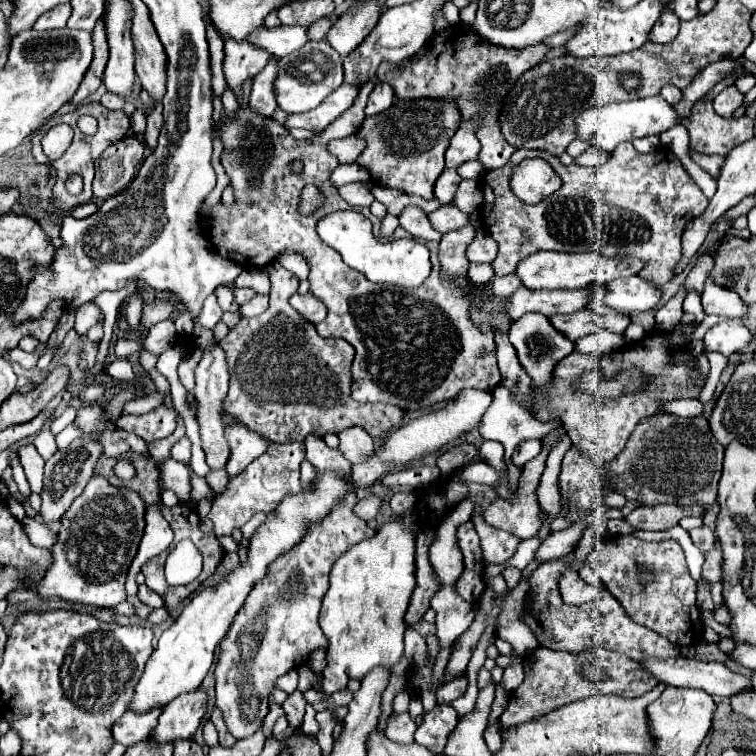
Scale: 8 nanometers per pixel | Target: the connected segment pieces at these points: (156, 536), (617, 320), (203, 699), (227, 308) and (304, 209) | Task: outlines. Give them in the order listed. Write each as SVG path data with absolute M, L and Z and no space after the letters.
M151 506L147 508L147 514L145 514L145 534L143 534L143 540L139 544L139 552L137 552L137 558L133 560L131 568L129 568L125 589L129 596L136 595L138 592L138 584L135 581L135 576L139 572L139 568L153 556L161 554L163 550L167 550L173 542L173 530L169 528L167 520L161 516L159 508L157 506Z
M601 308L601 310L581 310L575 314L551 316L551 324L567 338L579 340L587 334L597 332L599 328L621 334L631 324L631 320L629 320L629 316L623 316L623 314L615 312L613 308Z
M203 688L195 692L185 692L177 696L163 714L159 716L159 724L151 732L157 742L175 742L179 738L189 738L201 724L201 718L207 714L209 694Z
M227 286L217 288L217 298L219 298L219 306L223 308L223 312L239 312L241 310L241 306L235 304L235 300L233 300L233 290Z
M307 186L303 190L303 196L301 196L301 204L299 204L299 212L301 214L311 214L313 210L317 210L321 206L323 198L319 194L319 190L315 186Z

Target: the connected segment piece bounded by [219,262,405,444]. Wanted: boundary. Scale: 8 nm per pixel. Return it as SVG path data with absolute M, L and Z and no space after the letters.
M271 262L267 270L271 278L269 310L255 318L241 318L241 322L231 328L223 340L219 340L219 348L223 348L231 372L231 384L227 400L223 402L223 410L235 416L253 432L259 432L261 436L267 436L269 440L279 444L303 442L309 434L339 434L341 430L351 426L363 426L373 438L379 438L391 428L401 426L405 412L399 406L371 402L363 404L349 398L351 362L355 356L353 346L341 338L321 338L315 332L315 326L289 306L289 298L299 288L299 278L293 272L285 270L279 262Z

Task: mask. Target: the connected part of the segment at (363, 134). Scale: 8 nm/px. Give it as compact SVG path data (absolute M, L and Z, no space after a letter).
M413 100L395 102L387 112L379 116L367 116L363 128L355 136L367 142L359 160L361 168L371 174L371 182L395 188L407 194L417 194L421 198L435 198L435 180L441 176L445 162L443 154L449 146L451 136L459 128L459 112L449 102L439 100Z

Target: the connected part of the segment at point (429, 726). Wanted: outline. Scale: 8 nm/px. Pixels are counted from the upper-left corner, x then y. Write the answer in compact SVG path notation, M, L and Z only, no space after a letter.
M437 704L429 714L425 714L423 724L415 732L415 742L431 752L441 754L447 744L447 734L457 722L457 712L447 704Z

